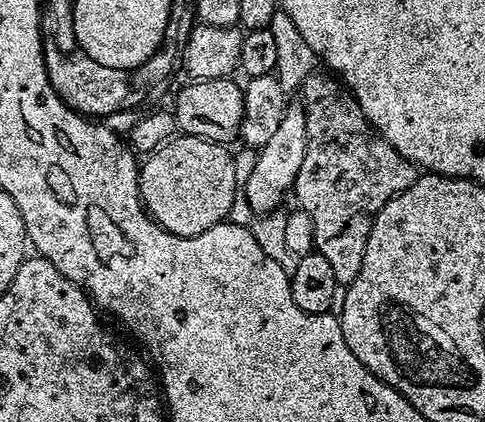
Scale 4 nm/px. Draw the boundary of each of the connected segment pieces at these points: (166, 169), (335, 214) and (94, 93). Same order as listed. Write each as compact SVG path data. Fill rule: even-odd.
M177 134L167 144L157 148L139 165L140 198L148 213L160 227L175 236L197 236L217 227L231 213L232 203L238 195L238 169L233 153L223 144L203 140L197 136Z
M317 70L311 76L305 78L302 85L302 101L305 106L305 112L308 115L309 124L309 145L306 146L306 158L303 159L302 168L298 171L296 183L294 185L294 195L296 200L304 207L306 215L312 219L312 236L316 239L314 244L315 251L322 254L322 258L326 258L326 262L330 262L330 266L334 269L334 278L337 285L347 286L354 282L354 278L358 278L358 270L362 270L362 254L366 254L366 238L370 238L370 230L374 218L382 210L382 206L386 206L386 202L393 200L400 192L404 192L410 186L414 186L418 169L416 165L412 164L406 158L402 158L398 154L398 150L394 150L394 146L390 146L390 142L386 142L380 136L379 132L373 128L372 123L368 121L362 114L360 104L357 102L355 96L344 87L343 83L335 75L327 74L323 76L323 71Z
M75 40L70 48L62 48L62 54L54 56L54 50L50 50L50 58L44 58L44 65L50 86L67 108L73 108L85 118L103 118L115 112L131 113L136 104L136 84L140 84L144 96L162 87L171 78L172 71L178 68L178 48L175 43L168 42L168 52L158 49L139 68L115 68L94 62L94 58L87 56Z

